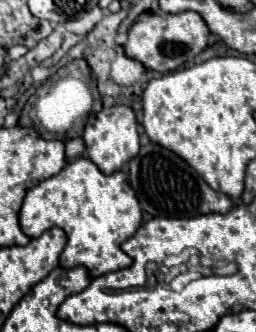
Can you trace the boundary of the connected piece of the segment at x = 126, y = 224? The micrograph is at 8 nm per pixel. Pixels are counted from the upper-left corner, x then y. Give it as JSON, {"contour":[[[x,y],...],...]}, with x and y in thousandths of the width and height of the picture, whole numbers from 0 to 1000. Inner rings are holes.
{"contour":[[[344,473],[258,491],[227,527],[125,563],[102,581],[78,636],[78,684],[117,720],[156,714],[156,702],[195,684],[250,690],[266,732],[234,768],[234,804],[336,804],[352,834],[391,834],[516,798],[516,780],[469,738],[531,702],[547,672],[555,636],[531,581],[516,581],[516,563],[500,557],[500,527],[477,515],[406,527]]]}

